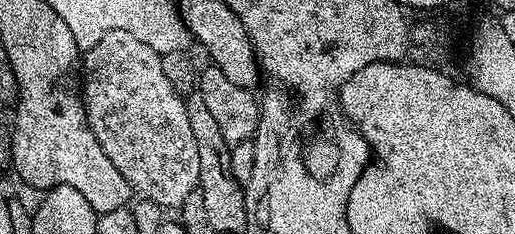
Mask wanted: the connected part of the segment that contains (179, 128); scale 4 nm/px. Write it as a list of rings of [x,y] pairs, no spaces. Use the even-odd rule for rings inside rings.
[[[112,30],[83,54],[83,97],[85,118],[89,122],[99,148],[107,152],[107,160],[123,172],[123,180],[140,197],[159,204],[162,208],[179,208],[187,196],[199,186],[199,148],[195,148],[195,135],[187,121],[185,98],[171,88],[163,72],[161,55],[148,44],[143,44],[131,32]]]

